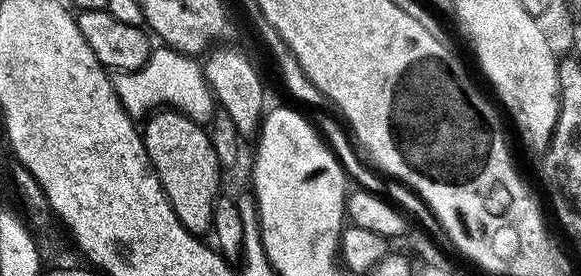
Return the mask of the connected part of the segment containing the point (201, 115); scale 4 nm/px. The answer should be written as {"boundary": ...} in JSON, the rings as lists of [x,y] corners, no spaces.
{"boundary":[[[158,46],[151,51],[148,62],[144,62],[140,70],[117,73],[113,77],[114,89],[127,114],[131,118],[142,118],[155,110],[167,108],[183,112],[200,125],[213,121],[216,111],[214,93],[206,83],[203,65],[199,61],[197,64],[194,60],[197,59],[193,55],[177,52],[174,48]]]}

